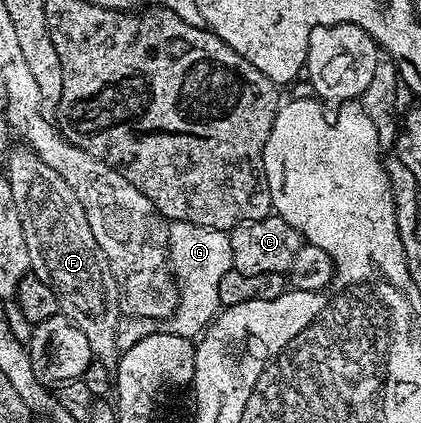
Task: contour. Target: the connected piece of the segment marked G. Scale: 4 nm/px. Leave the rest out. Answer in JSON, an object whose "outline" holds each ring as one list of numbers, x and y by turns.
{"outline":[[174,222,169,225,168,240,169,265,179,288,179,302,175,312,165,321,164,330,167,334,195,339,207,329,221,307,219,283,226,272,232,270,233,264,229,233,189,222]]}

